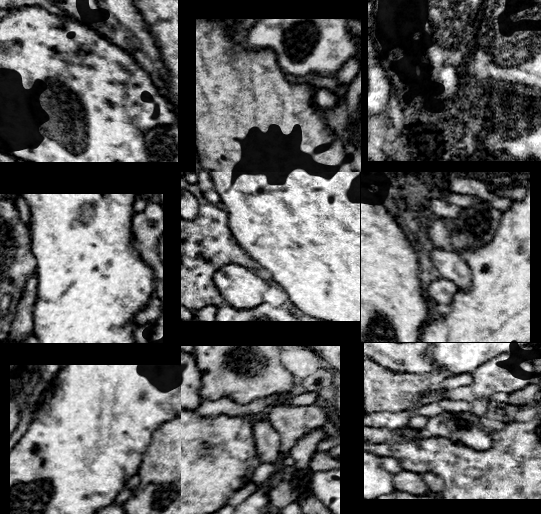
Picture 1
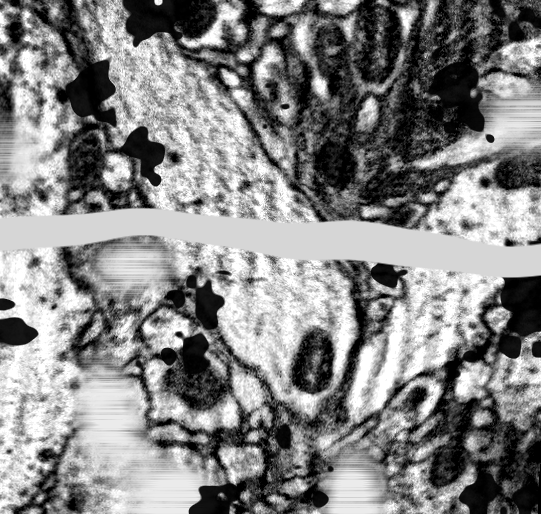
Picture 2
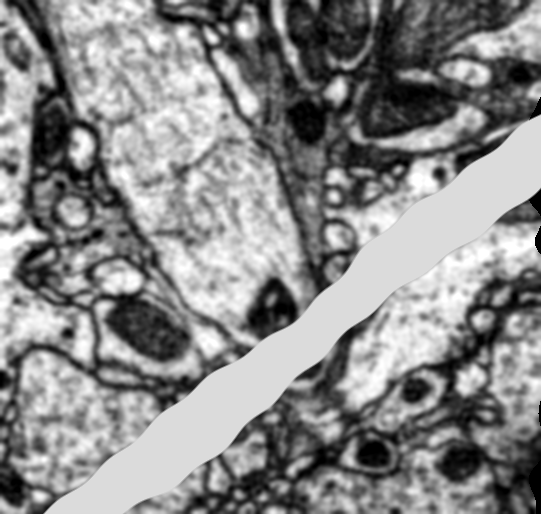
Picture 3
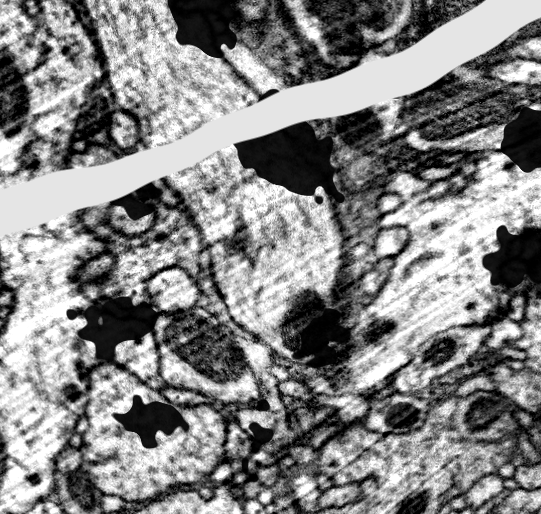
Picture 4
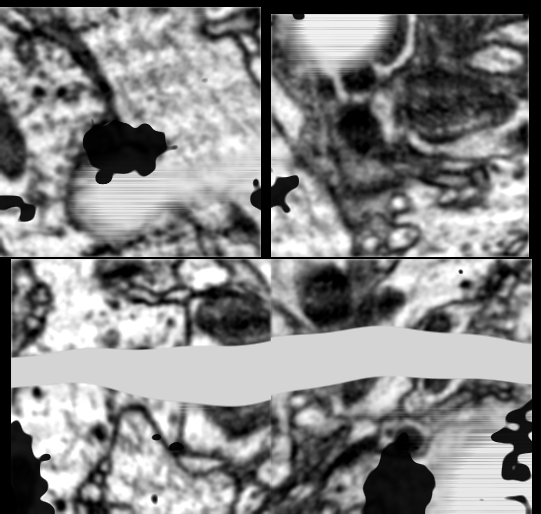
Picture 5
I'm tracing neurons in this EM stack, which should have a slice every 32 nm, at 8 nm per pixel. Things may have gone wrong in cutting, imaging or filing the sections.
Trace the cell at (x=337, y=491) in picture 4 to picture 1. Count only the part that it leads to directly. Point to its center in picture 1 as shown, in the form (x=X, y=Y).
(x=405, y=481)

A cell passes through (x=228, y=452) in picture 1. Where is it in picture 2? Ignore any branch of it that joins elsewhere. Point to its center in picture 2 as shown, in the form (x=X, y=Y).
(x=116, y=491)

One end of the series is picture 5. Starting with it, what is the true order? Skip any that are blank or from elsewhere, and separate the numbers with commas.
5, 4, 3, 2, 1

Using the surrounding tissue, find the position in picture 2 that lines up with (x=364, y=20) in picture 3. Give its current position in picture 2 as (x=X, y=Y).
(x=398, y=41)

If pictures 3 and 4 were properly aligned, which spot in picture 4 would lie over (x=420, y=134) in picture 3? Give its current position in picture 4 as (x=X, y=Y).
(x=486, y=132)

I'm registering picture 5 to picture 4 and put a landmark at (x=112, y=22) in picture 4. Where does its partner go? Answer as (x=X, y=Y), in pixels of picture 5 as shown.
(x=121, y=58)

